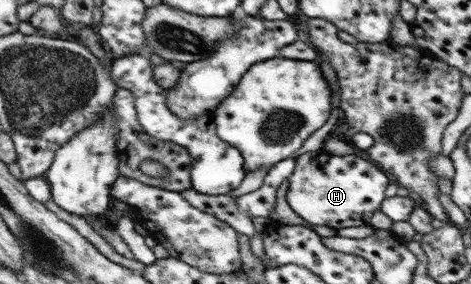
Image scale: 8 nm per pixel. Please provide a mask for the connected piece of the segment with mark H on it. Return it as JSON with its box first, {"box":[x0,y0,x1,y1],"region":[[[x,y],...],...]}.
{"box":[285,151,391,228],"region":[[[320,151],[305,152],[296,159],[285,198],[287,204],[313,226],[342,228],[369,225],[374,212],[380,210],[391,177],[371,160],[354,154],[335,156]]]}

